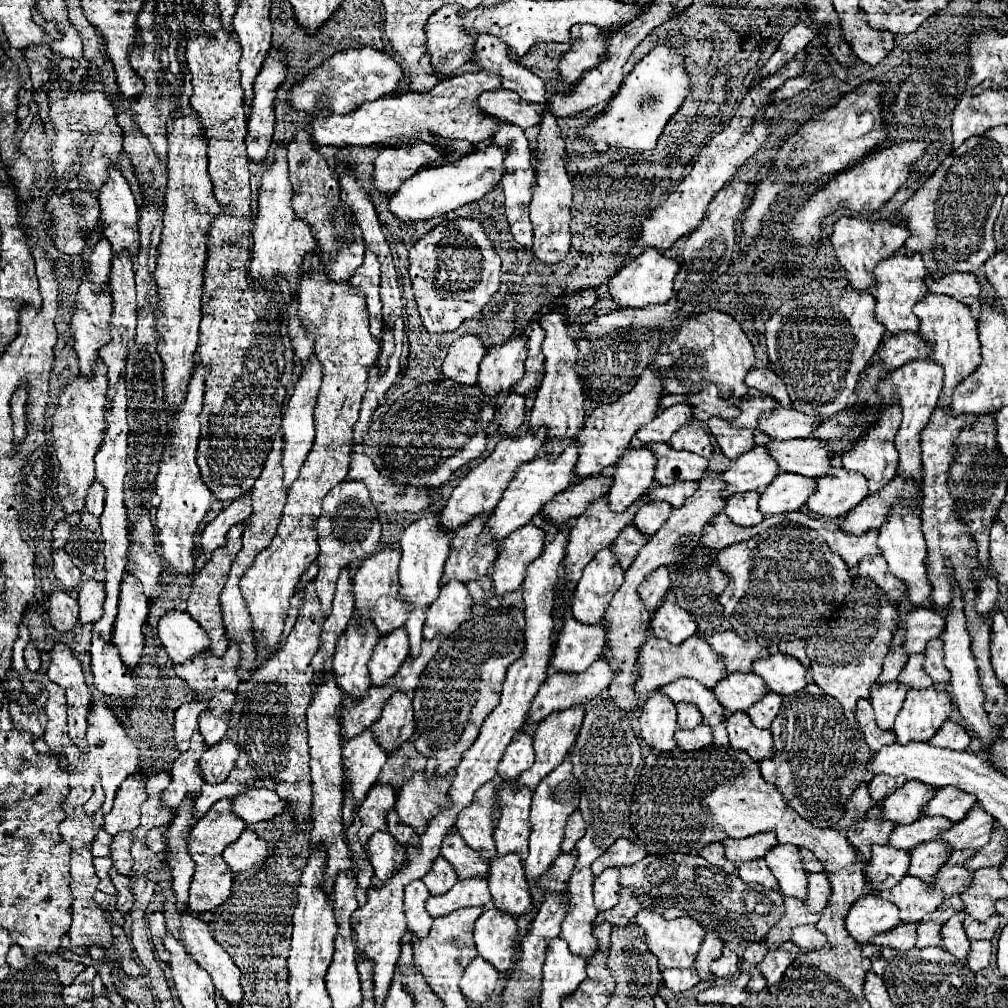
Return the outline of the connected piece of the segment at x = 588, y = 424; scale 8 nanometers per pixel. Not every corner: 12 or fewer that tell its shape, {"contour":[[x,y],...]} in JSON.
{"contour":[[645,367],[629,393],[599,405],[577,433],[575,473],[615,465],[657,417],[663,377]]}

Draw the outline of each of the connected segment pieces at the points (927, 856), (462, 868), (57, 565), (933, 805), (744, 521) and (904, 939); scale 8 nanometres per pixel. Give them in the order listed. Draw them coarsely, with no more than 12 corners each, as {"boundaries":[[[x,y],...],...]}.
{"boundaries":[[[941,839],[917,845],[909,875],[933,881],[951,849]],[[457,831],[441,855],[459,879],[487,877],[489,861],[469,849]],[[53,551],[53,573],[67,591],[75,589],[81,569],[65,553]],[[939,787],[921,809],[957,823],[975,799],[957,787]],[[759,493],[729,497],[725,515],[737,525],[759,525]],[[897,925],[889,933],[871,939],[885,945],[907,951],[915,945],[917,925]]]}

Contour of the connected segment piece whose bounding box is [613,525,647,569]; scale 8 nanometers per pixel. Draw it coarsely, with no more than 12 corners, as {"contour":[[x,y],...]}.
{"contour":[[635,525],[625,527],[613,543],[619,565],[629,569],[647,537]]}

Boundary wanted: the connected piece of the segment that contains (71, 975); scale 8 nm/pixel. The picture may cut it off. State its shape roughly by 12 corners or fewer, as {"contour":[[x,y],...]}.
{"contour":[[39,953],[35,959],[53,967],[61,985],[71,985],[83,963],[63,955]]}

